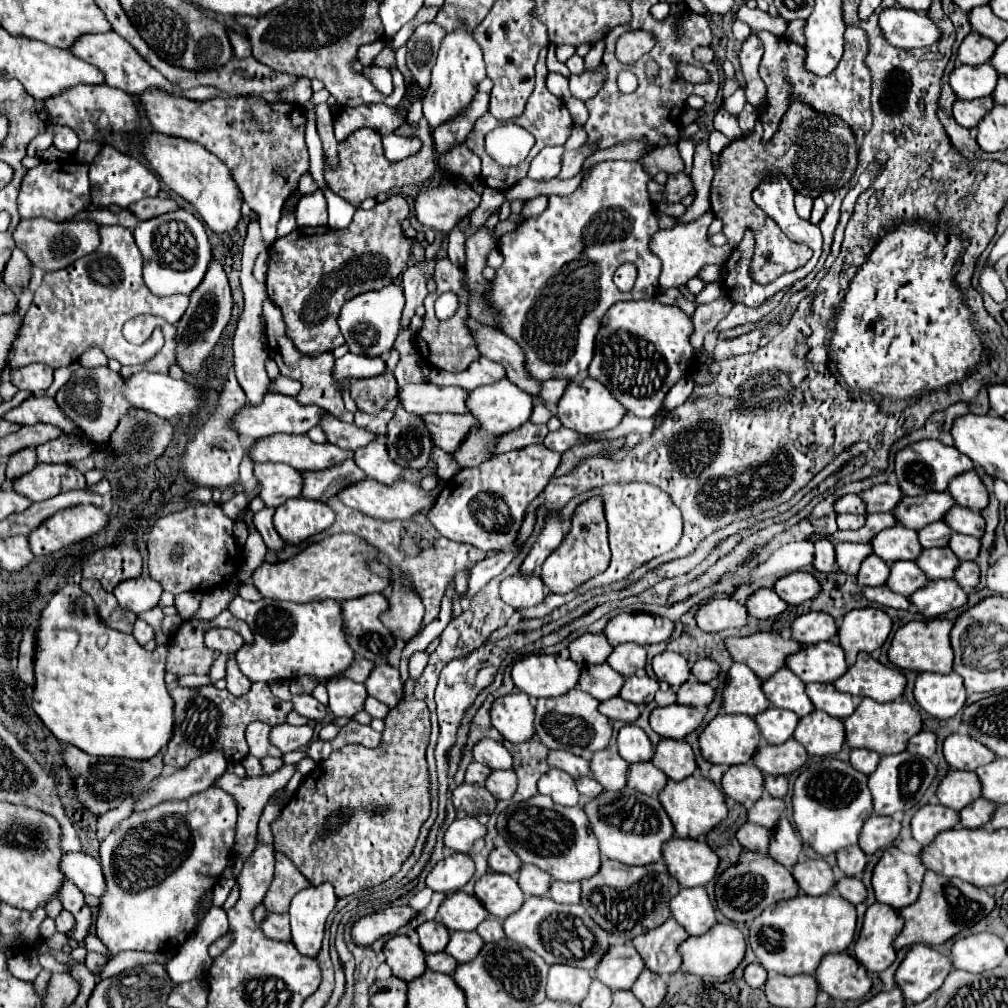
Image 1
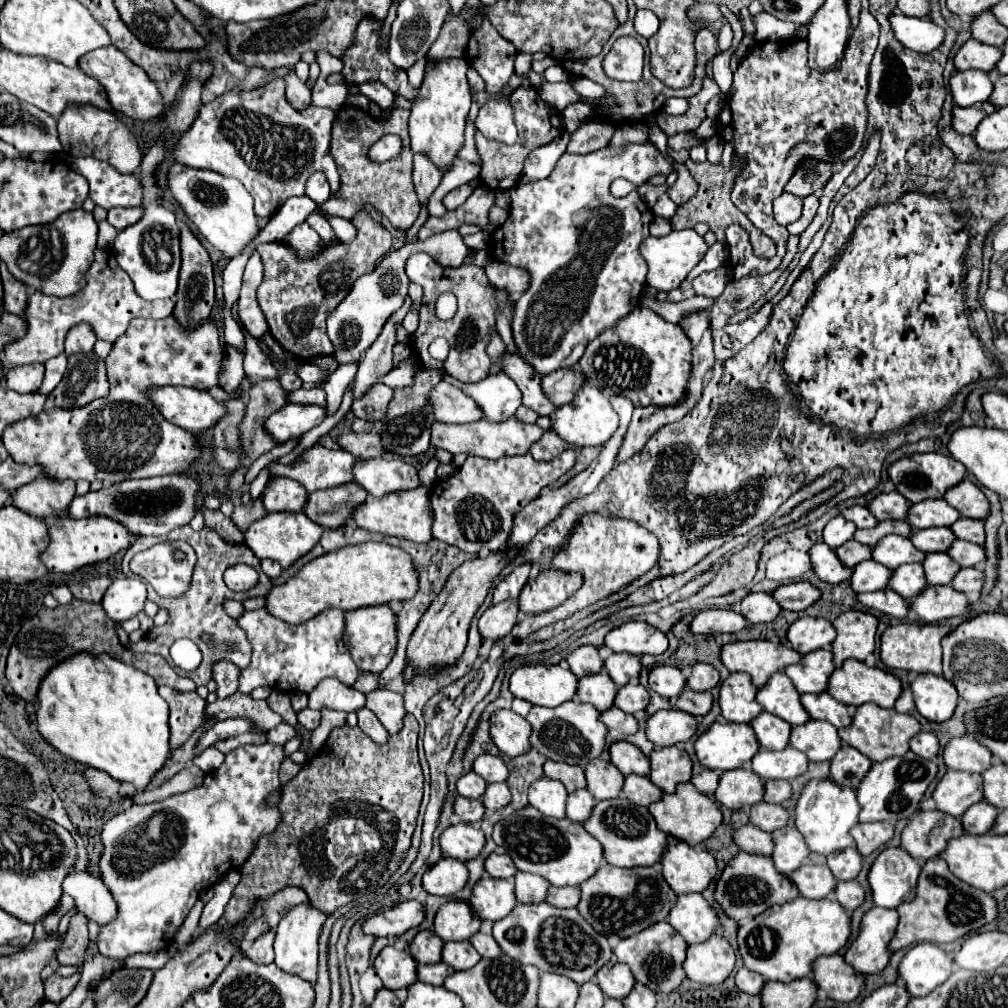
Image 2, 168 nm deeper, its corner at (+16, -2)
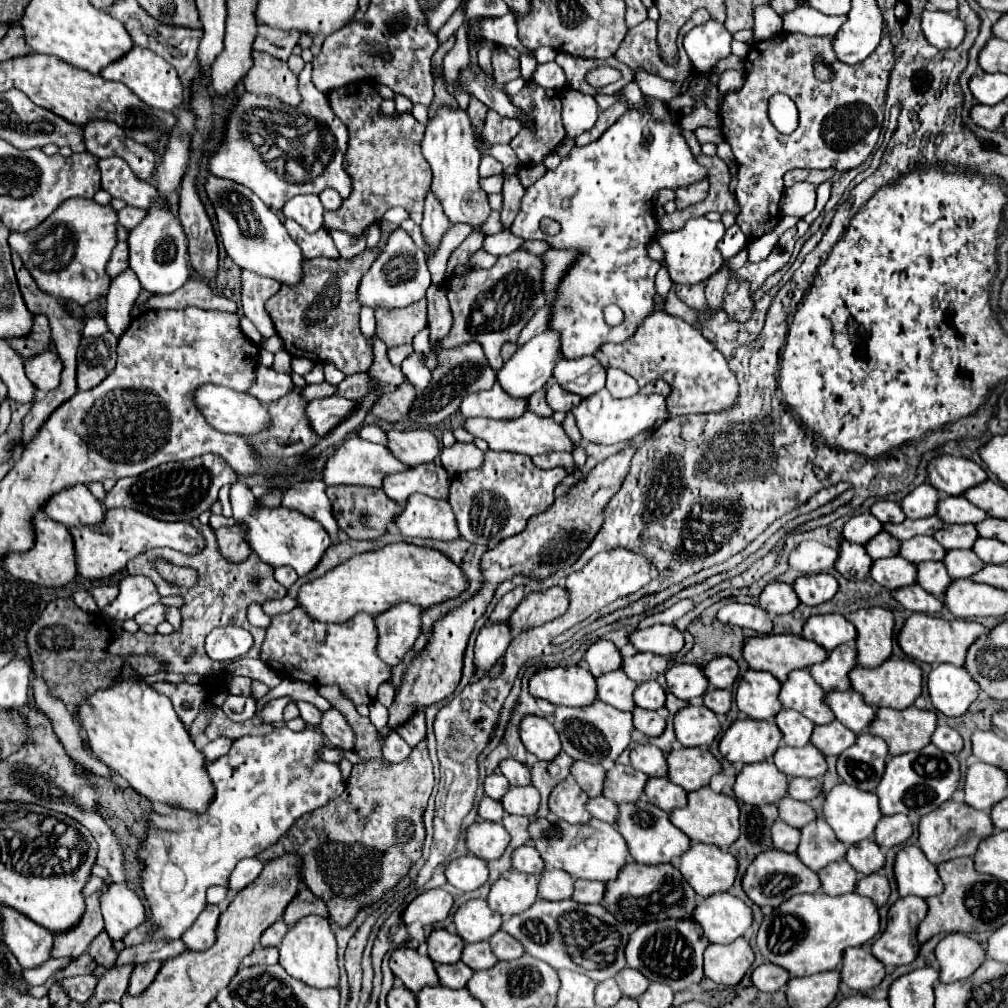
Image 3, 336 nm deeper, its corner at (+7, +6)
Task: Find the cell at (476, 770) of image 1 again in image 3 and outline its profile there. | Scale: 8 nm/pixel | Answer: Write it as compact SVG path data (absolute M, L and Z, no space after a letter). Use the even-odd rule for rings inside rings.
M491 772L483 780L483 790L493 800L501 800L501 796L509 790L509 782L505 780L505 776L501 772Z

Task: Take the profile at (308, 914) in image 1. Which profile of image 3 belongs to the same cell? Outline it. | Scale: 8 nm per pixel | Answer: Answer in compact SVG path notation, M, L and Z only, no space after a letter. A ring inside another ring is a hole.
M305 916L299 924L291 926L285 934L285 940L279 946L279 964L297 980L315 986L315 988L331 988L339 982L337 968L337 942L333 934L333 926L329 918L323 916Z

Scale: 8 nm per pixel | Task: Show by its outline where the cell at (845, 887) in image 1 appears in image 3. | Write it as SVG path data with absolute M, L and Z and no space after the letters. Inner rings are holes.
M869 874L869 876L863 876L859 878L857 886L855 886L855 892L861 894L861 896L867 896L873 900L875 906L883 906L889 898L889 882L885 876L881 874Z

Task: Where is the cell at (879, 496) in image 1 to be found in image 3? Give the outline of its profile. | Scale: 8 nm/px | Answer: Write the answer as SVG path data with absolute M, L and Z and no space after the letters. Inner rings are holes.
M921 484L901 500L901 510L907 518L925 518L935 514L939 494L933 486Z

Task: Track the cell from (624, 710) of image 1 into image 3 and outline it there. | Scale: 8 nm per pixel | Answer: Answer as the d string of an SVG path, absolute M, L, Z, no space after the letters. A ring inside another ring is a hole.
M633 708L633 726L647 736L659 736L665 730L665 718L659 712Z

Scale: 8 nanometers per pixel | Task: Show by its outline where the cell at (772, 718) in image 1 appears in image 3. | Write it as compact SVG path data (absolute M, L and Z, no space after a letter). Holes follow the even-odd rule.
M785 708L775 716L775 724L779 726L783 742L787 746L805 746L815 726L811 720L797 714L797 710L785 710Z

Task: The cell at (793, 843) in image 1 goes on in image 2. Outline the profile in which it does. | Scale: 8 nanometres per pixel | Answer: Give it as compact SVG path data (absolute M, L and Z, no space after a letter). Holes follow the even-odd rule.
M796 826L776 830L776 832L772 832L772 836L776 836L776 852L772 854L774 864L782 874L790 876L810 856L810 850L804 842L804 836L796 830Z

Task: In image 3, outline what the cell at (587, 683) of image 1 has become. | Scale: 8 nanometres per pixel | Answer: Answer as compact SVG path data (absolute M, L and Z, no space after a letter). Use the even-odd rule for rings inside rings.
M617 668L597 678L597 698L619 710L633 710L633 690L637 684L627 678L627 674Z

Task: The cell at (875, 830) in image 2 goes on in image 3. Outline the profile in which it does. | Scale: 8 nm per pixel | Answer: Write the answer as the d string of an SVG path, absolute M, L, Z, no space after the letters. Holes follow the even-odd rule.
M905 814L883 816L877 822L877 828L873 832L873 840L881 848L891 848L891 846L903 844L911 834L913 834L913 826Z

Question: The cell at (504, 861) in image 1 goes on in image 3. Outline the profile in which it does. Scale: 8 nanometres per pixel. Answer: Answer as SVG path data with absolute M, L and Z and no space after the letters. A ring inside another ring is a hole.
M529 844L519 846L511 854L511 862L513 862L515 870L525 872L525 874L539 874L543 870L543 860L539 858L539 852Z

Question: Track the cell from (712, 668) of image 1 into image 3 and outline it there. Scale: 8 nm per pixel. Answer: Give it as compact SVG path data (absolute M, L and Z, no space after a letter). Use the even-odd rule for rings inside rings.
M719 656L713 658L705 668L703 668L707 682L713 688L731 688L731 684L735 682L737 674L739 674L739 666L733 658L729 656Z

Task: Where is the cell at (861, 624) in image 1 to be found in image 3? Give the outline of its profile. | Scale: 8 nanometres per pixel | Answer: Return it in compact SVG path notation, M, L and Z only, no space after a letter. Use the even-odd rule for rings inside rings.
M861 608L845 618L857 628L857 664L877 668L891 656L893 646L893 614L885 608Z

